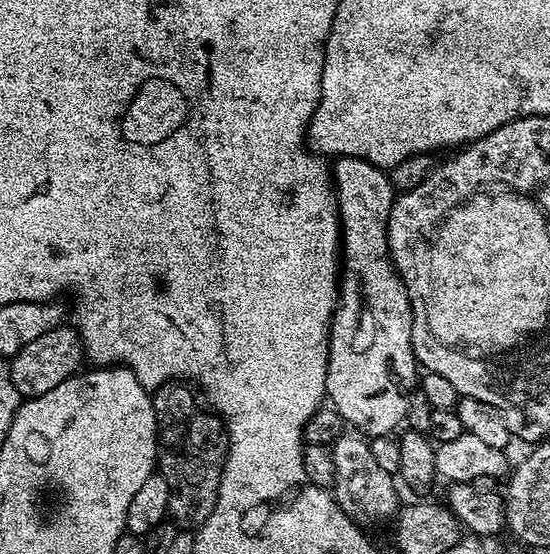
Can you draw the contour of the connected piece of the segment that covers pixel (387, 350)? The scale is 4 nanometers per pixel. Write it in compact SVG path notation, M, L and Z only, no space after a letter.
M336 157L334 162L333 193L335 205L339 207L343 259L339 301L335 307L335 316L331 319L331 336L327 343L326 397L330 405L334 406L337 412L341 412L348 427L354 428L360 435L381 438L398 431L404 425L407 400L417 386L417 363L413 345L410 344L413 319L411 298L407 295L406 284L395 271L396 263L392 261L387 248L386 222L389 220L389 208L394 203L397 191L391 185L386 169L360 158Z

